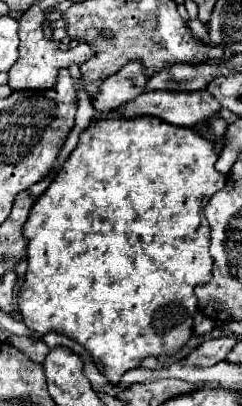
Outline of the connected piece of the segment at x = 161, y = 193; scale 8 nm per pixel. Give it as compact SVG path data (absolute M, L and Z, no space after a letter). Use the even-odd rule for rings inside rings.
M121 117L95 119L81 133L79 145L69 155L69 159L57 173L55 181L33 205L25 225L25 237L29 239L27 243L29 267L25 273L25 281L19 289L17 311L23 317L23 323L33 331L31 339L41 339L45 333L51 333L51 331L67 335L69 339L77 341L91 353L97 369L109 379L111 385L119 385L123 373L139 367L145 357L175 355L191 339L191 333L193 333L193 315L197 311L197 299L193 295L193 289L197 285L205 285L211 281L213 259L209 255L209 223L203 211L211 195L225 187L225 177L215 169L215 161L217 161L217 155L213 151L213 143L203 139L195 129L175 127L157 117L137 117L131 121Z

